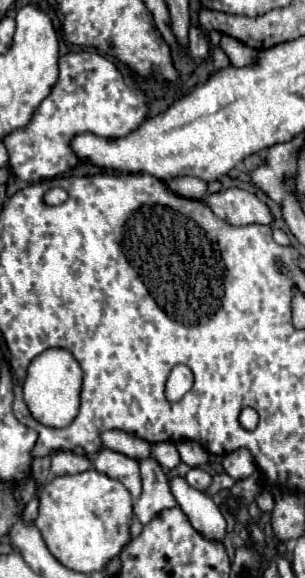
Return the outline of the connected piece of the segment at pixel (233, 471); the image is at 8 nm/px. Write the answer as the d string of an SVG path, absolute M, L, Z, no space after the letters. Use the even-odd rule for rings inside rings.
M237 449L237 451L229 453L229 455L225 455L221 465L223 465L225 473L229 477L233 477L235 481L247 479L247 477L251 477L255 473L255 463L253 463L253 457L251 457L251 453L247 449Z

